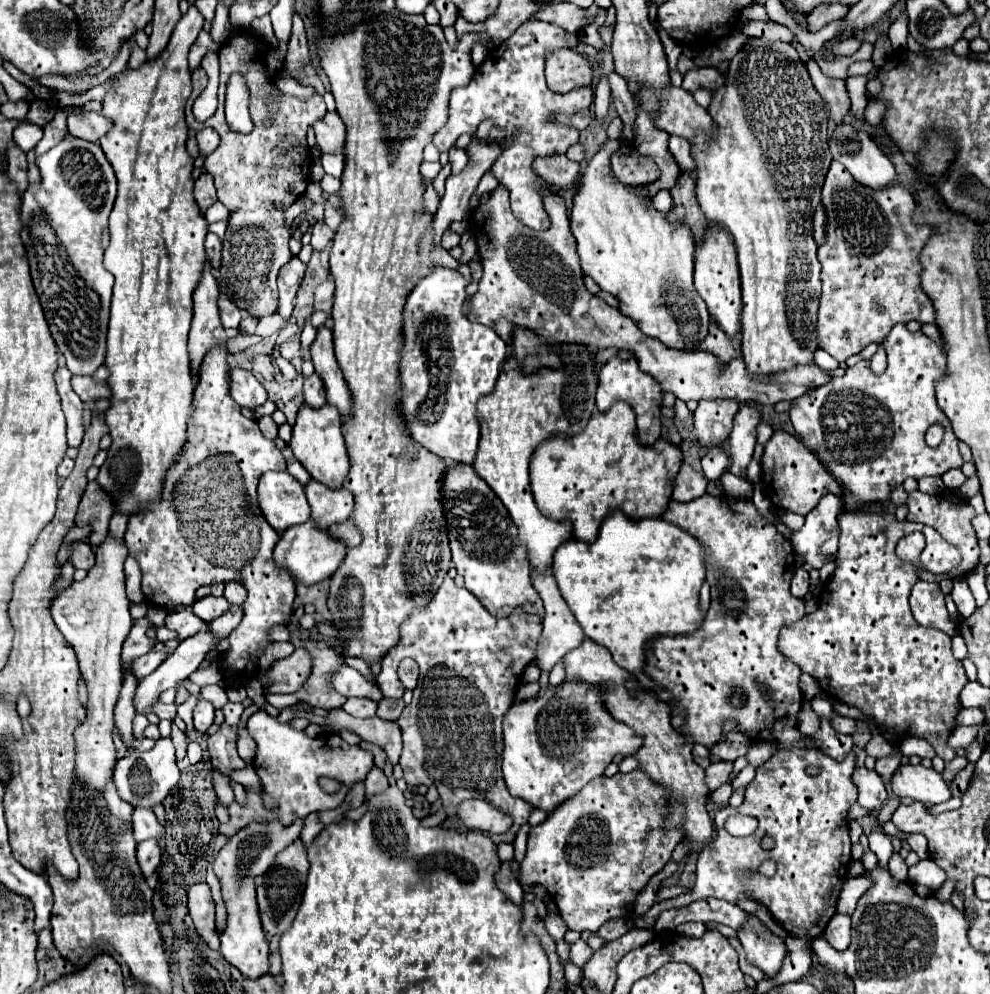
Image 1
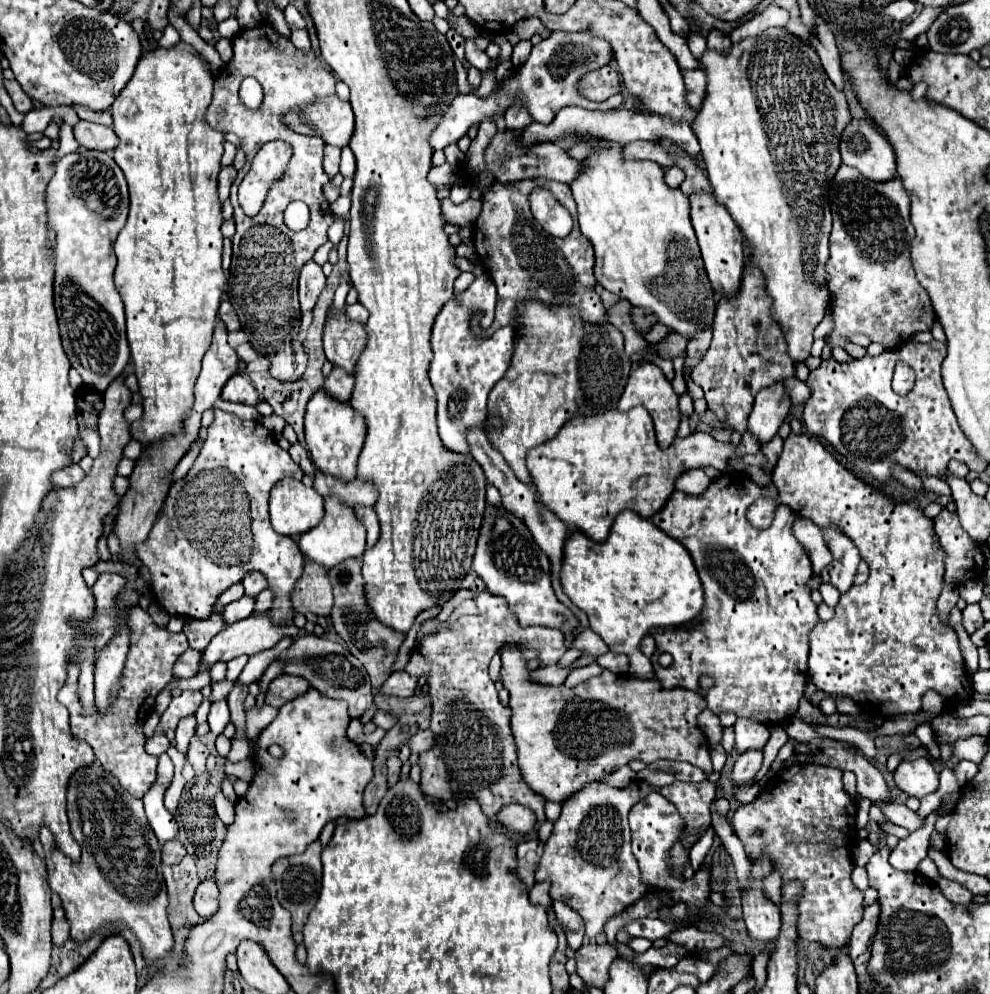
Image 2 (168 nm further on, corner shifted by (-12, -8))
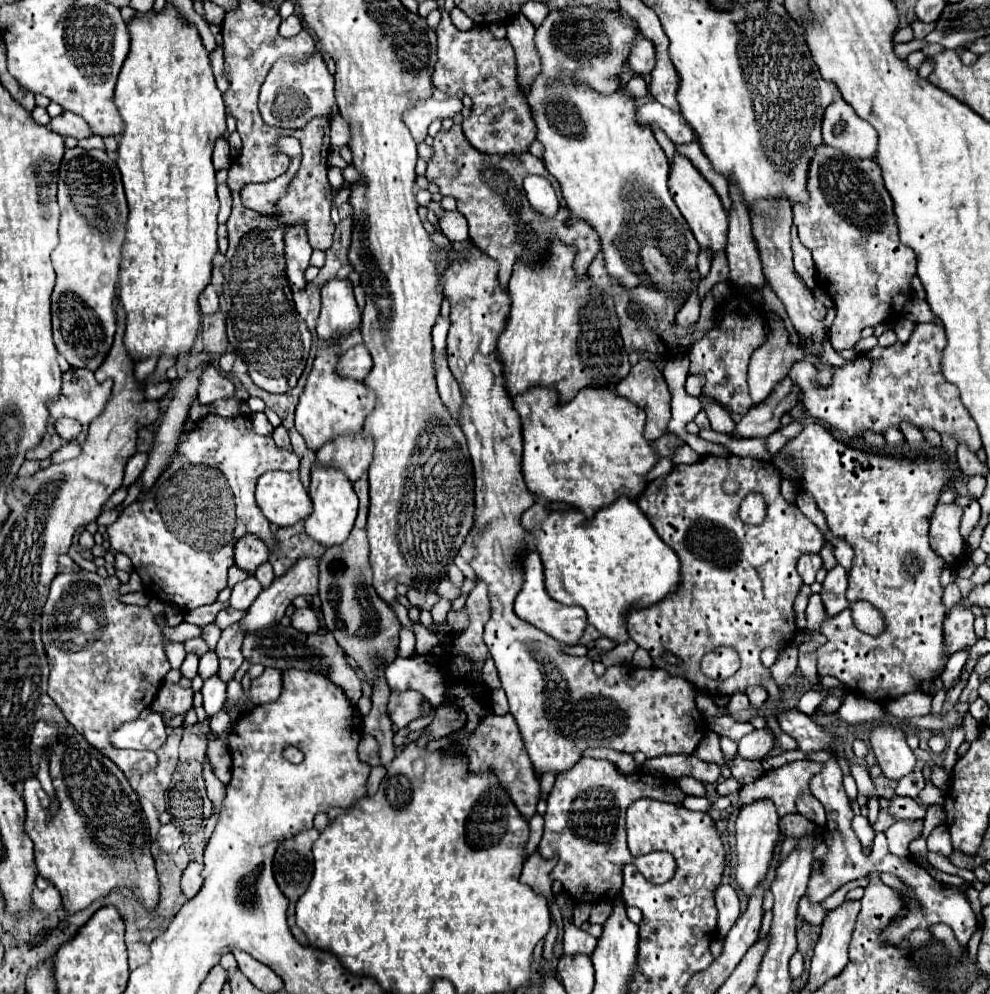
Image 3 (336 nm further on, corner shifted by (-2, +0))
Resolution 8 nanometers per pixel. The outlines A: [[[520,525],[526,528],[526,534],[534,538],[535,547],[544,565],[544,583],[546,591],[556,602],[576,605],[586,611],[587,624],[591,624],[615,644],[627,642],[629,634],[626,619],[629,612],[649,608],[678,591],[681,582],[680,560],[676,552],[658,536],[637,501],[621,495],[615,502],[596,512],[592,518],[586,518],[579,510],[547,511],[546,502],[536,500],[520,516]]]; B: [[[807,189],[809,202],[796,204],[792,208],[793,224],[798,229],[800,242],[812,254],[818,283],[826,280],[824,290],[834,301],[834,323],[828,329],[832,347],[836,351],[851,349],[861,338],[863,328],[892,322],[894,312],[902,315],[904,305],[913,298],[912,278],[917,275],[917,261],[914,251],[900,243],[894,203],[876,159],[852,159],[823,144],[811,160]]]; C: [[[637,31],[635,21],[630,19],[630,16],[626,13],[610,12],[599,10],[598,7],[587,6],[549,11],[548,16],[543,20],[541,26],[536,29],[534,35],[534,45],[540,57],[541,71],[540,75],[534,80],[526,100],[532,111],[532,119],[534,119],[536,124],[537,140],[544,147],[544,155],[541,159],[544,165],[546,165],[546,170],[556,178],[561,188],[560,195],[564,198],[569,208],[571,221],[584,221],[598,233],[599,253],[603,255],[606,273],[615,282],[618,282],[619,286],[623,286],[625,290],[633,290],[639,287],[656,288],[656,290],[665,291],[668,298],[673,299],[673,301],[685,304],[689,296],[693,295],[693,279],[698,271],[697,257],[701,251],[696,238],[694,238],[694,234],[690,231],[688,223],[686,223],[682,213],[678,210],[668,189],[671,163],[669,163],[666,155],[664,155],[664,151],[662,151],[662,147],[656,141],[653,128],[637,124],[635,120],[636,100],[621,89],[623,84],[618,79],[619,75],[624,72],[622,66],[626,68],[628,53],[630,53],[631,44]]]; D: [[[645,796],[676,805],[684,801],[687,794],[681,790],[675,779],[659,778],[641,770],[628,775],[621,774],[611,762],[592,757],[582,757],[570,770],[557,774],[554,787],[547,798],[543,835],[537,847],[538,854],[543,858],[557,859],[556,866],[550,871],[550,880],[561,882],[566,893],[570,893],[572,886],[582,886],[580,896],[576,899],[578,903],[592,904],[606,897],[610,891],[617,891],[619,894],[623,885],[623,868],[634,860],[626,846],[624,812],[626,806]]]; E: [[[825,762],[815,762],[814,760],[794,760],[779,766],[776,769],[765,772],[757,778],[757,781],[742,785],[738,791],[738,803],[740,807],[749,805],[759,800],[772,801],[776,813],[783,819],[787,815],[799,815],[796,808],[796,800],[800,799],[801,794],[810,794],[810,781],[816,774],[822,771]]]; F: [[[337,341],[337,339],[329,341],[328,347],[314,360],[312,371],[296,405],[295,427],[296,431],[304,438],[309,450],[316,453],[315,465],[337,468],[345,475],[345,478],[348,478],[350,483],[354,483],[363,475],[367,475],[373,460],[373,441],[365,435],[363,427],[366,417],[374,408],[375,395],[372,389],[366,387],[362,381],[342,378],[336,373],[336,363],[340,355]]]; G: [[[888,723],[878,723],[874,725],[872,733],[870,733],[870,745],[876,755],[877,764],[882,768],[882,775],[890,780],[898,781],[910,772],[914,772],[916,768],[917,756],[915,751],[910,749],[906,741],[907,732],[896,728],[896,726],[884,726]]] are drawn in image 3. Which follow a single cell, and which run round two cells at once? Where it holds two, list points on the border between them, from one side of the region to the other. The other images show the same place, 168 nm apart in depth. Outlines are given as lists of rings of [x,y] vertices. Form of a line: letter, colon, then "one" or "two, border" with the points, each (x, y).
A: one
B: one
C: two, border (540, 75), (548, 85), (555, 80), (563, 84), (585, 84), (602, 94), (620, 89)
D: one
E: one
F: two, border (362, 431), (360, 430), (353, 435), (346, 434), (333, 437), (314, 452)
G: one

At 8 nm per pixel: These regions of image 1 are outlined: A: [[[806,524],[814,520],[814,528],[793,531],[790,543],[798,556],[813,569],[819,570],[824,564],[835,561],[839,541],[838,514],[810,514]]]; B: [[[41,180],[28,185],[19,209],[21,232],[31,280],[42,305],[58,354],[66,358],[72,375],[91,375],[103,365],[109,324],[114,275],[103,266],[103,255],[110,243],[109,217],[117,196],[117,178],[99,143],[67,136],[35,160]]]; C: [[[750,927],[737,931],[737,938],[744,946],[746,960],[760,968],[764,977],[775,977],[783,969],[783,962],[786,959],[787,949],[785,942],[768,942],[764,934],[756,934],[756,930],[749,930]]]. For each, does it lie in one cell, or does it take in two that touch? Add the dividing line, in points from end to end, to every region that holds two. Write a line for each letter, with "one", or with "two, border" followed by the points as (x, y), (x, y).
A: one
B: one
C: one

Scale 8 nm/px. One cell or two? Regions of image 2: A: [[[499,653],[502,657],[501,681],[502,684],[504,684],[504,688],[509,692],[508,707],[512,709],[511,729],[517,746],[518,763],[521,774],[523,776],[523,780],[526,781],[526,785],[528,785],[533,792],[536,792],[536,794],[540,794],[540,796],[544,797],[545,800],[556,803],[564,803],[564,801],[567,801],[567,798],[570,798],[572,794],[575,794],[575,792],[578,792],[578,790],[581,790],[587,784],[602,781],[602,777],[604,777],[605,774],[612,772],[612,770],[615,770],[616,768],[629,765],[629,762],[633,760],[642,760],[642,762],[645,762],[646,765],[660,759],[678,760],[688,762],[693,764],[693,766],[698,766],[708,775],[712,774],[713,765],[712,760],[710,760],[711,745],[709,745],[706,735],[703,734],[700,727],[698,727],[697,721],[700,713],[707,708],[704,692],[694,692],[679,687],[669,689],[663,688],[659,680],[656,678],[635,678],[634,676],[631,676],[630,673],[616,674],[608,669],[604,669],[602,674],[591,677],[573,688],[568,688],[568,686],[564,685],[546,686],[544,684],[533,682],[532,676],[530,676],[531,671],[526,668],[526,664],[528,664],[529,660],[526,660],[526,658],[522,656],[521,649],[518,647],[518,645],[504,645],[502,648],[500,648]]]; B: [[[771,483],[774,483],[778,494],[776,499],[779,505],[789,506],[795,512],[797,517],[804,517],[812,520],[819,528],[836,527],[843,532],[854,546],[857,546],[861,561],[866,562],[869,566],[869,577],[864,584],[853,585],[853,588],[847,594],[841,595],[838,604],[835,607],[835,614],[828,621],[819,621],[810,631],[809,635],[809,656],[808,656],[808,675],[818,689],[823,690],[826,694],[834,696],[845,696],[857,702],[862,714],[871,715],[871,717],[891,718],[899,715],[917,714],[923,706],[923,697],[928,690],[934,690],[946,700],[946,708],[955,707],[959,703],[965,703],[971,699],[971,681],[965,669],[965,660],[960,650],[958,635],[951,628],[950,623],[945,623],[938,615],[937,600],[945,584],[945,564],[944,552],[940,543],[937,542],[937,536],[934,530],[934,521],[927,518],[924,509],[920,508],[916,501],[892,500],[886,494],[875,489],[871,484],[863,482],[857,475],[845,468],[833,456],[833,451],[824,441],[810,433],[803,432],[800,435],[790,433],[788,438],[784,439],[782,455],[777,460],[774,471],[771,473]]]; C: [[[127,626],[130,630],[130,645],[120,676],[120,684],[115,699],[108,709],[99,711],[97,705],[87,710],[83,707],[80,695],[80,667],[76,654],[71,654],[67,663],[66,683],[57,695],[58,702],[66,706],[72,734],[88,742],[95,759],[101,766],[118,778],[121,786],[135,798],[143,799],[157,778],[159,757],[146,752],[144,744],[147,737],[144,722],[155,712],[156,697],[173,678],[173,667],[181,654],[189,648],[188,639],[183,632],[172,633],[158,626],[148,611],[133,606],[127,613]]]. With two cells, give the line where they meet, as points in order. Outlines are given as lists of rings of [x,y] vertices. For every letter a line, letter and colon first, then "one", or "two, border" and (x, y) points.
A: one
B: one
C: one

